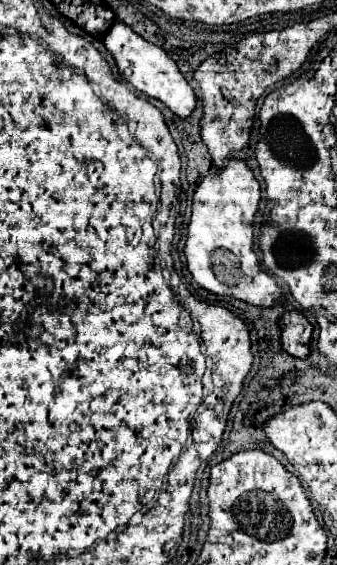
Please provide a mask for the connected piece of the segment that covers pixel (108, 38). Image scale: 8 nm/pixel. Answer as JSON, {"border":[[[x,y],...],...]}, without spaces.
{"border":[[[116,20],[114,26],[108,30],[108,34],[104,36],[104,46],[114,56],[120,76],[126,82],[130,82],[136,90],[144,92],[150,98],[160,100],[182,120],[192,116],[192,112],[196,108],[196,94],[194,94],[192,86],[186,82],[186,78],[182,76],[176,62],[160,46],[146,42],[142,36],[138,36],[130,26],[126,26],[120,20]]]}

